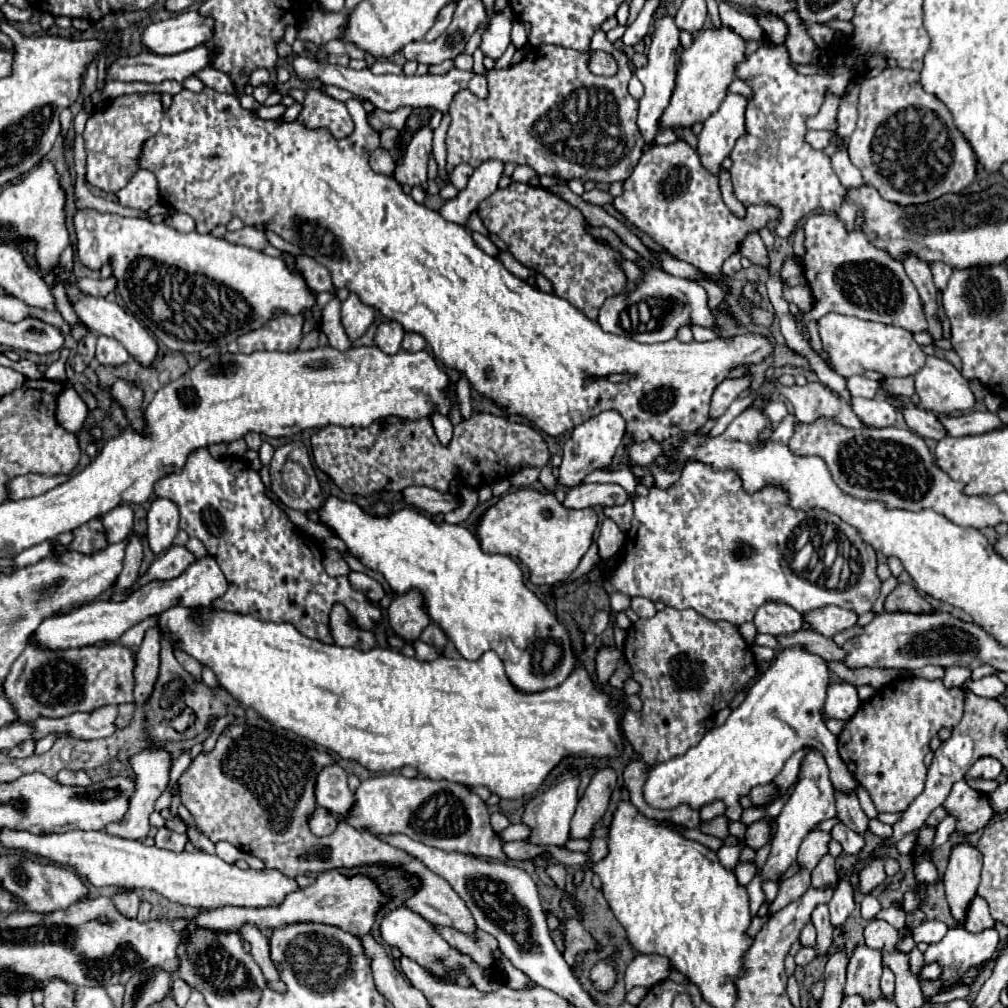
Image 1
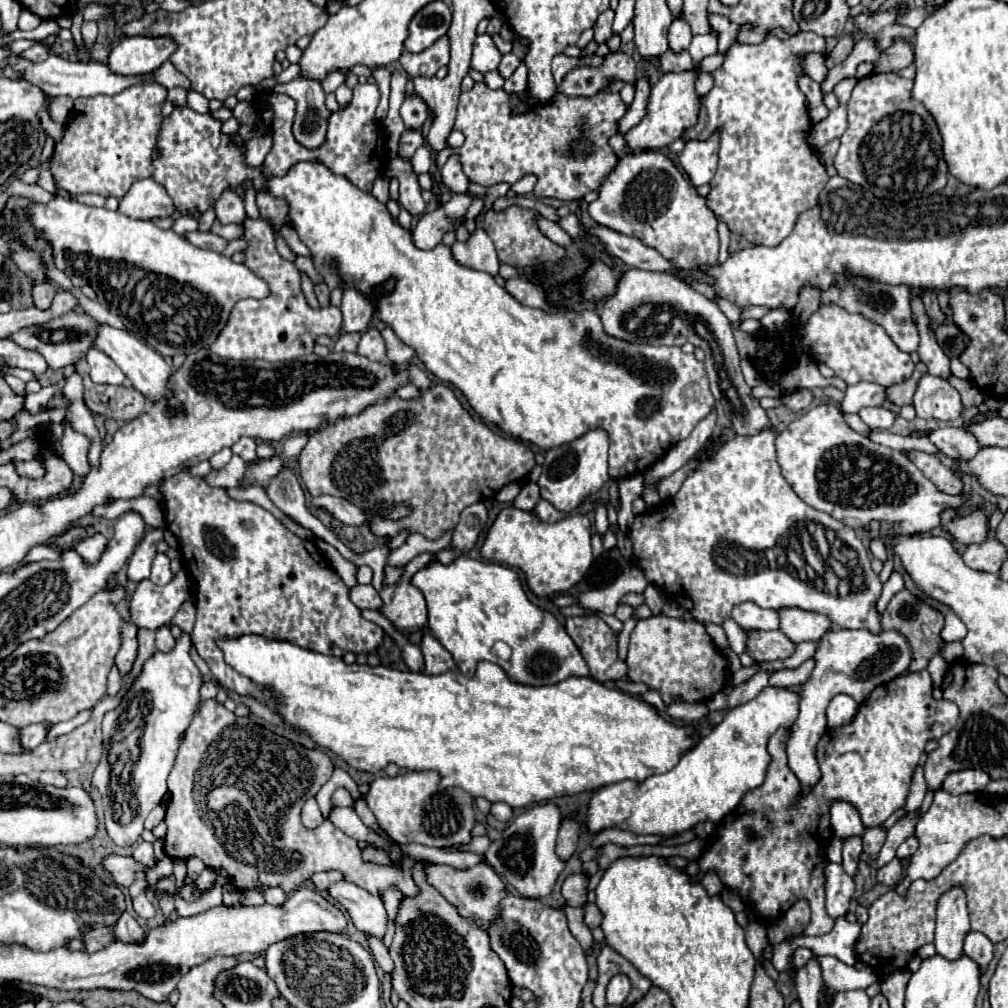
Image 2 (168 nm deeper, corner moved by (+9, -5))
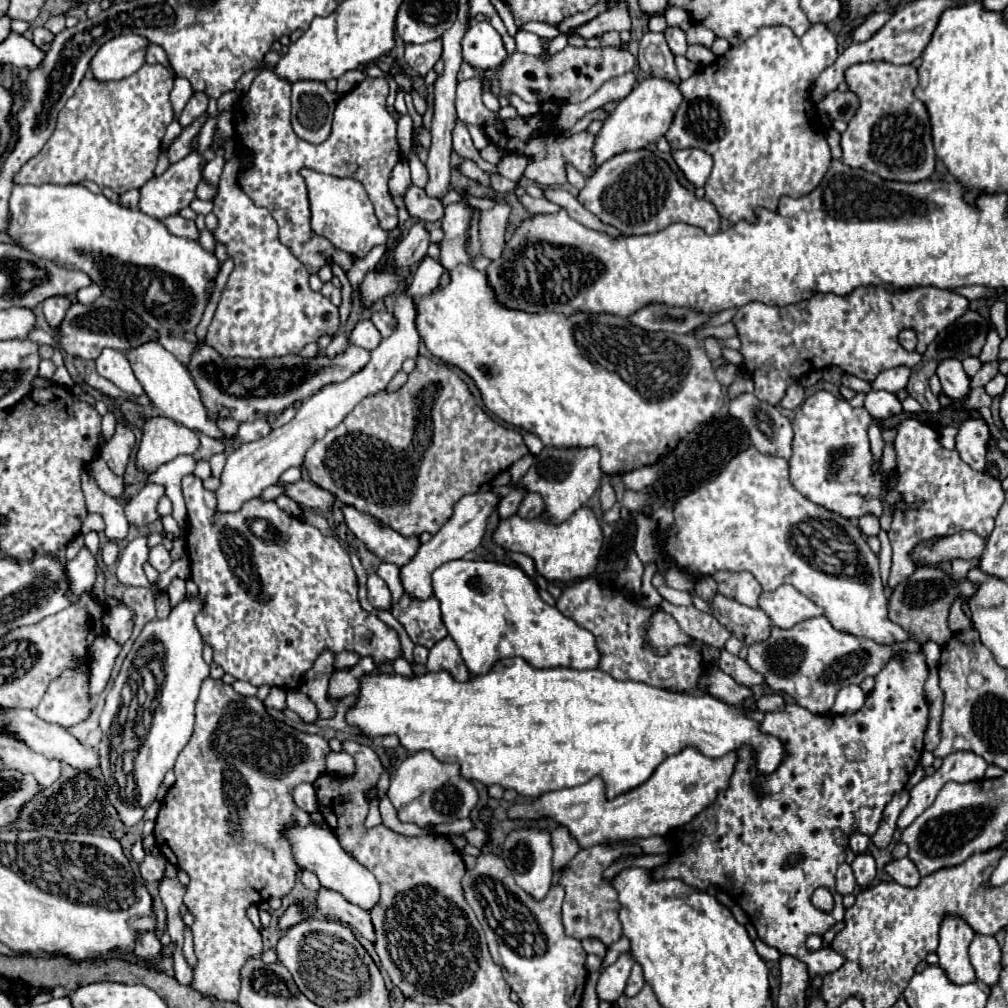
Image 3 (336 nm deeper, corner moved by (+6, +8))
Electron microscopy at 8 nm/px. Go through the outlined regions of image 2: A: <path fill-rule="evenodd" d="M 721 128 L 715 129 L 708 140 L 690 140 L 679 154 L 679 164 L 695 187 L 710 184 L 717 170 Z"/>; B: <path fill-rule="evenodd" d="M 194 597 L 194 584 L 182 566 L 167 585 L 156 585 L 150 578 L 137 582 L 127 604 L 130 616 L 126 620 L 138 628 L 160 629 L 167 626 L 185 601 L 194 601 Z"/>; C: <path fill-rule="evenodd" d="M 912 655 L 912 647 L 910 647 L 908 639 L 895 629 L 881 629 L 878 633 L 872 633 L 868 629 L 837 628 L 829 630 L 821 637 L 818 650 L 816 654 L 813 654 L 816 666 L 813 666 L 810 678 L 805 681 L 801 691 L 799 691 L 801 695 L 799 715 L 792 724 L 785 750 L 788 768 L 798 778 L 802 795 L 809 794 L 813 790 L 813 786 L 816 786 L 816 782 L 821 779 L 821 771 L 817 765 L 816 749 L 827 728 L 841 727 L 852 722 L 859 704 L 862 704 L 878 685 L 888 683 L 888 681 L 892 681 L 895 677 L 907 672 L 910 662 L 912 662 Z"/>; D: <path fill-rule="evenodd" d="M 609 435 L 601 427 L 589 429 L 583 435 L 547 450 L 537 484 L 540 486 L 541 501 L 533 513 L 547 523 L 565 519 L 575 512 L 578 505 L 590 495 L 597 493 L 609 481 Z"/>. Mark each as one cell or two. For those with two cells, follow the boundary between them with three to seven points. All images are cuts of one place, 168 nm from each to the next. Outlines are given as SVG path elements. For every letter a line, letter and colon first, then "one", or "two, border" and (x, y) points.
A: one
B: one
C: two, border (858, 704), (847, 694), (836, 694), (829, 701), (824, 711), (827, 727)
D: two, border (541, 499), (549, 500), (559, 510), (568, 513)

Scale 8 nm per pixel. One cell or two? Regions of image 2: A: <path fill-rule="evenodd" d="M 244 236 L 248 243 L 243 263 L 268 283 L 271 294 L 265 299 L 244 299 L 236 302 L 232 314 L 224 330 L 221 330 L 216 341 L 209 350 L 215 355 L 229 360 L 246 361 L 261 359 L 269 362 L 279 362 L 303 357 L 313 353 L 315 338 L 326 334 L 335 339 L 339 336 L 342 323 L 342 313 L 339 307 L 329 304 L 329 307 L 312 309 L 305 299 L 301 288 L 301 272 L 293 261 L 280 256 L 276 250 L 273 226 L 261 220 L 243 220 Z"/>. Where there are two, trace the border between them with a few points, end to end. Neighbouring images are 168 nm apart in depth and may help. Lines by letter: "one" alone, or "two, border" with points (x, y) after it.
A: one

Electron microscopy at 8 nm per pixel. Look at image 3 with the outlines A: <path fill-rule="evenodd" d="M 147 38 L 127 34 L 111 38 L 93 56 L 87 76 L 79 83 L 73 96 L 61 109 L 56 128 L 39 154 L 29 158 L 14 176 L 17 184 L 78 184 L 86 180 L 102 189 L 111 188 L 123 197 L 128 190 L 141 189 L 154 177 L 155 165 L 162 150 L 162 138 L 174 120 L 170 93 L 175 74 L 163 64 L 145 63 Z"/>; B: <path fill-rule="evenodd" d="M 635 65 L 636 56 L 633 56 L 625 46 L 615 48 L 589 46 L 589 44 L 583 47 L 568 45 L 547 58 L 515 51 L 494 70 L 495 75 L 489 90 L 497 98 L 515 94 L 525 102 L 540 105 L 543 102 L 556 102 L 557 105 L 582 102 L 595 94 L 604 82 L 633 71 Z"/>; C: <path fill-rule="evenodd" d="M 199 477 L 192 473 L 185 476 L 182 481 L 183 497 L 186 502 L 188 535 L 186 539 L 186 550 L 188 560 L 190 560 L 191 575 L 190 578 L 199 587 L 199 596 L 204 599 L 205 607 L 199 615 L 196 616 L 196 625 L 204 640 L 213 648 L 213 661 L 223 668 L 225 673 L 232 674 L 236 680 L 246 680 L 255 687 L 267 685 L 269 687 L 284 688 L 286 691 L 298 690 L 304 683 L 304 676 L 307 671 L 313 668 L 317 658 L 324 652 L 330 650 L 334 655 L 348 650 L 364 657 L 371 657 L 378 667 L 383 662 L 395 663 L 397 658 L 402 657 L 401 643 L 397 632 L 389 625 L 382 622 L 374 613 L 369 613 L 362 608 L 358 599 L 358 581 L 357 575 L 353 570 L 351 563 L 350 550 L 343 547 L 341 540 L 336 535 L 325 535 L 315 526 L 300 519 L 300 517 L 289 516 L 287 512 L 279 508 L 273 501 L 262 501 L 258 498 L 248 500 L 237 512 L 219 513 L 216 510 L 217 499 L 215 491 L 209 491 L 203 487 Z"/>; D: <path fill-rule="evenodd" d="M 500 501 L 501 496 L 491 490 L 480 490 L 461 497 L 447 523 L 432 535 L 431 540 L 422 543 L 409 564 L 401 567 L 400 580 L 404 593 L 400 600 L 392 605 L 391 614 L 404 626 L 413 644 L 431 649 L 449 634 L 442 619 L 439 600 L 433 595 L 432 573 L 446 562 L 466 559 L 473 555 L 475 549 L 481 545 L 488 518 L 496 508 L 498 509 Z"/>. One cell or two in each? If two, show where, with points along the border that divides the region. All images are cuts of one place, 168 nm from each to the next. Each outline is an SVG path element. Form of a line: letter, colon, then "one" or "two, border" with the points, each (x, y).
A: two, border (146, 63), (143, 63), (133, 73), (121, 79), (98, 81), (92, 76), (87, 76)
B: one
C: one
D: two, border (404, 591), (420, 599), (432, 595)

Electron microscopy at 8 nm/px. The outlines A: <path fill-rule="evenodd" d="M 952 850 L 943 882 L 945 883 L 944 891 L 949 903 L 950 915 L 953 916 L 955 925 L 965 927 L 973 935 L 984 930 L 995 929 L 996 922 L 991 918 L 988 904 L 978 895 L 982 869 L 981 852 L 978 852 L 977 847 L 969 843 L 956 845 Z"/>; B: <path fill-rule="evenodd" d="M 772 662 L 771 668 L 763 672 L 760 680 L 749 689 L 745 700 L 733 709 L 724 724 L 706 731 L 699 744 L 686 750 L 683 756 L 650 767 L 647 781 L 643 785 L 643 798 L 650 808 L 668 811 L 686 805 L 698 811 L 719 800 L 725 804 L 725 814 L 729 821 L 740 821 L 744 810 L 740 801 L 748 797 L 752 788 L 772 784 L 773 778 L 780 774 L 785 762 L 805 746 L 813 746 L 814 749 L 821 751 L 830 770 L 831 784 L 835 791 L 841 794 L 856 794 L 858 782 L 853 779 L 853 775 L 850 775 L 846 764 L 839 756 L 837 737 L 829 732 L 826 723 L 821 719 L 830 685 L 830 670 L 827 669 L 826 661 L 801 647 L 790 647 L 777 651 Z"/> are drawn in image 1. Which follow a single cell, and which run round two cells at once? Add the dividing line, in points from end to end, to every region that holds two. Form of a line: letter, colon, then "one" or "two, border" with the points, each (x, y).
A: two, border (978, 895), (968, 906), (964, 926)
B: one

